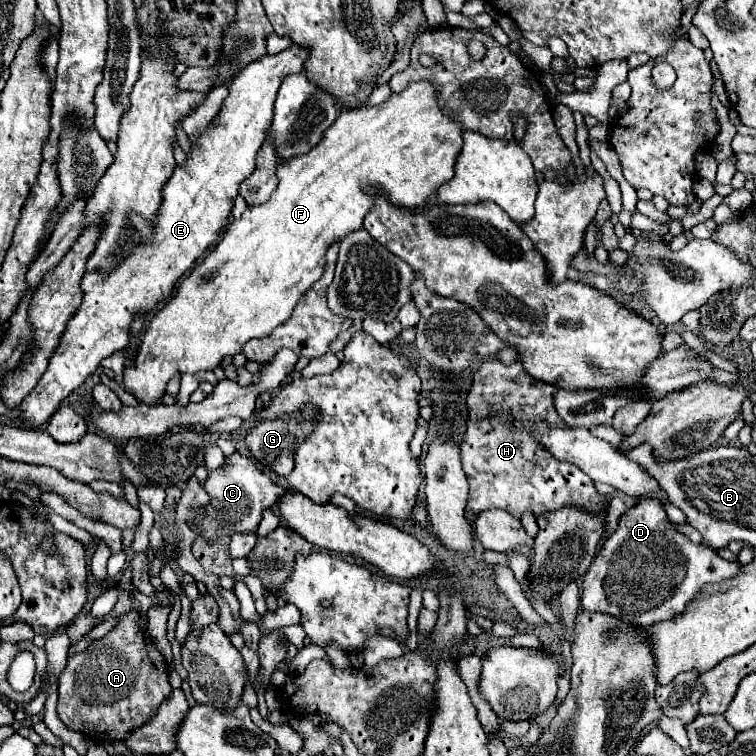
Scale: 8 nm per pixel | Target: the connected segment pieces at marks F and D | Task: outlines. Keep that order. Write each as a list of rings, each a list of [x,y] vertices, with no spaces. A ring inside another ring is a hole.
[[[418,81],[418,83],[410,83],[404,91],[400,93],[392,93],[384,103],[380,105],[372,105],[372,107],[362,107],[358,111],[342,111],[342,115],[336,119],[336,123],[332,123],[322,141],[310,149],[310,153],[302,155],[302,157],[296,157],[296,159],[290,159],[288,163],[280,163],[278,169],[276,169],[276,177],[278,177],[278,187],[276,191],[270,195],[270,199],[262,205],[248,205],[246,211],[242,213],[240,219],[232,221],[228,227],[226,227],[226,233],[222,237],[222,241],[206,255],[202,257],[194,269],[182,279],[182,283],[178,285],[176,289],[176,295],[154,315],[154,319],[148,323],[144,335],[142,335],[142,343],[140,343],[140,351],[136,355],[136,363],[134,367],[130,369],[124,369],[124,385],[130,387],[132,395],[142,401],[142,403],[148,403],[148,405],[156,405],[158,399],[164,395],[164,389],[166,389],[166,383],[172,379],[174,373],[198,373],[198,371],[208,371],[208,369],[214,369],[222,363],[222,357],[224,355],[234,355],[234,353],[240,353],[242,345],[252,339],[252,337],[264,337],[268,335],[274,327],[278,327],[280,323],[284,323],[292,309],[296,307],[298,299],[308,291],[308,287],[312,287],[314,281],[320,279],[320,275],[324,273],[324,263],[326,263],[326,249],[340,241],[344,235],[348,235],[350,231],[356,231],[356,229],[362,229],[362,221],[364,221],[364,215],[372,209],[374,201],[370,195],[366,195],[364,187],[366,185],[380,185],[380,193],[390,199],[394,205],[400,205],[400,207],[416,207],[416,205],[424,205],[428,201],[430,195],[436,195],[438,187],[444,185],[446,181],[450,181],[454,177],[454,165],[456,165],[456,157],[458,153],[462,151],[462,131],[464,127],[460,125],[460,121],[444,111],[440,105],[438,105],[438,95],[436,95],[436,87],[430,83],[430,81]]]
[[[640,499],[628,513],[622,515],[618,529],[602,543],[594,563],[582,581],[582,597],[580,603],[586,611],[602,611],[614,615],[618,619],[626,619],[630,623],[638,623],[642,627],[650,627],[660,621],[668,621],[682,613],[686,605],[694,599],[694,595],[706,583],[716,583],[722,579],[732,579],[740,571],[738,563],[722,559],[716,551],[706,545],[692,545],[690,539],[674,531],[672,523],[666,519],[664,507],[658,499]]]

